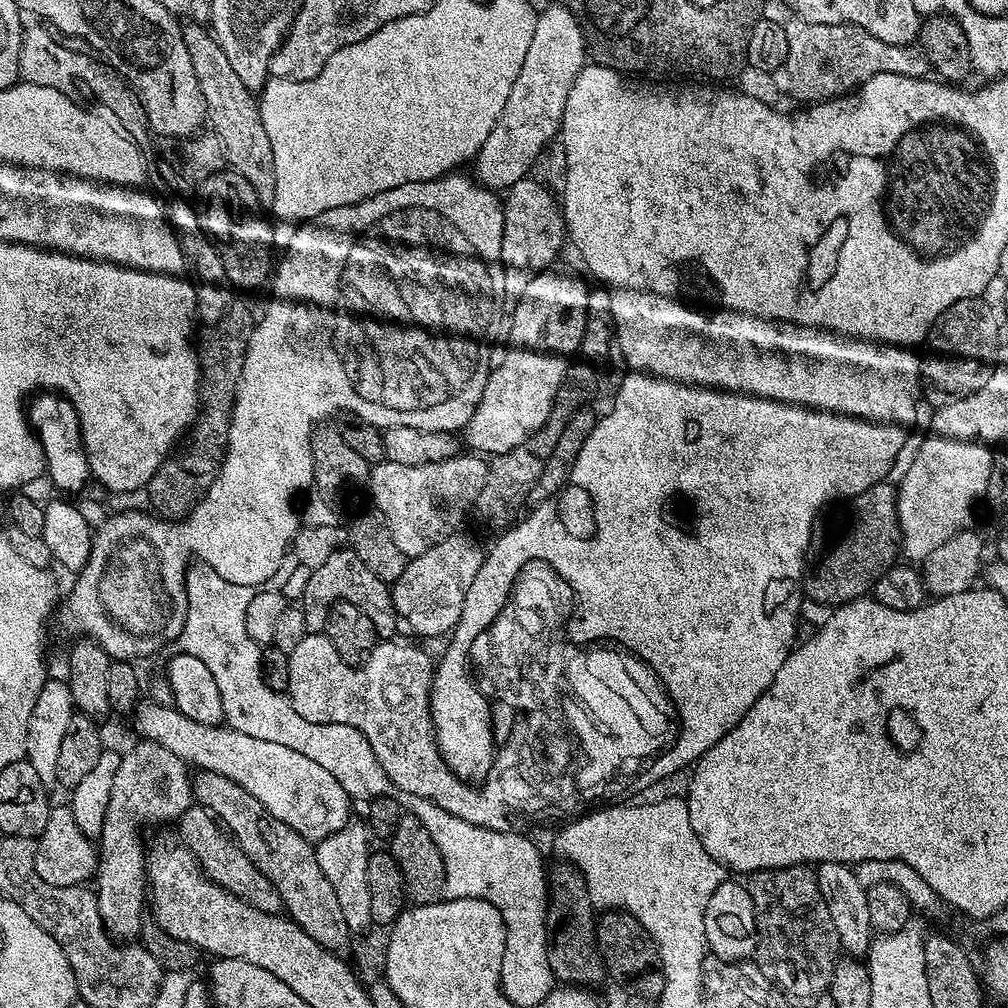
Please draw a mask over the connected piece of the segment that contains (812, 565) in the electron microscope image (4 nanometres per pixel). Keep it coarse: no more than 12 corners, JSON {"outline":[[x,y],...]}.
{"outline":[[875,484],[813,527],[807,599],[867,597],[897,563],[896,494]]}

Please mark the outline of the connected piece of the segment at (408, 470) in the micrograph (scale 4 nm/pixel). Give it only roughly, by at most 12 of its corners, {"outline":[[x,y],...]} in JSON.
{"outline":[[385,459],[366,488],[409,558],[455,533],[488,466]]}

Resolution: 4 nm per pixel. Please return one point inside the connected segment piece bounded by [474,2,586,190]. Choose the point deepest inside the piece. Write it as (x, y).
(531, 118)

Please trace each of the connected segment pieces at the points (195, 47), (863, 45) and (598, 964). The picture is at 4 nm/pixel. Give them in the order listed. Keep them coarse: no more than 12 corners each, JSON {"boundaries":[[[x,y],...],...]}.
{"boundaries":[[[203,23],[182,31],[227,167],[274,202],[274,150],[253,89]],[[783,21],[783,71],[800,102],[878,74],[927,77],[919,47],[853,24]],[[548,873],[548,961],[564,986],[606,980],[585,875]]]}

